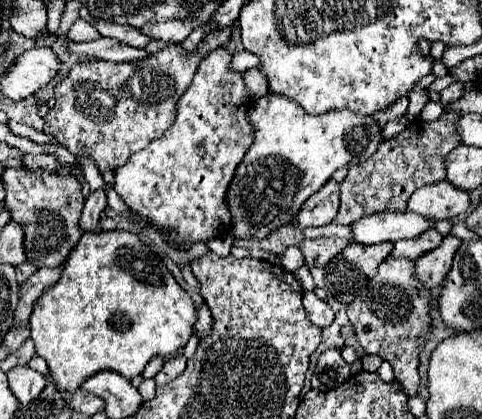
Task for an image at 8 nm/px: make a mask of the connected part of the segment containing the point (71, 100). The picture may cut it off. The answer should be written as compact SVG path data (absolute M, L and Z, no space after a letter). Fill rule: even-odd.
M231 27L215 33L201 43L201 49L187 55L179 45L159 49L157 55L135 63L109 63L91 59L77 63L69 75L55 85L55 107L45 117L43 131L57 137L73 155L89 155L99 171L115 171L131 153L141 151L153 139L159 139L175 121L175 103L189 87L203 57L225 45L231 37Z

